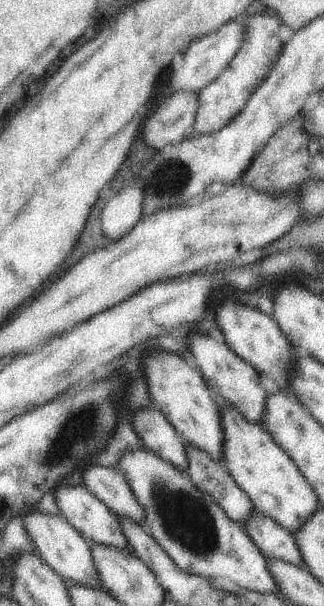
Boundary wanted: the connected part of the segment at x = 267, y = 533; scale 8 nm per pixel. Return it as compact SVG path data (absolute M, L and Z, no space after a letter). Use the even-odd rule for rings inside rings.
M256 508L249 522L242 526L246 526L247 534L266 557L302 569L307 568L300 548L292 534L283 530L271 519L260 515Z

